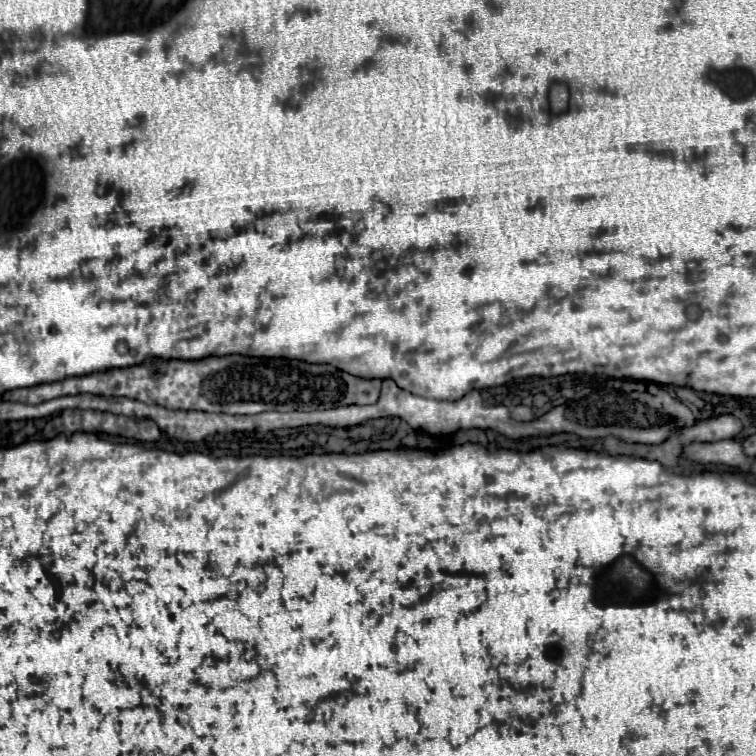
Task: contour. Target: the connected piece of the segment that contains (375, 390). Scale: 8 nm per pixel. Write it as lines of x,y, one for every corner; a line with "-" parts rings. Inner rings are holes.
212,355
196,361
168,359
160,363
140,363
122,369
108,369
80,377
66,377
54,383
42,383
34,387
22,387
2,393
4,401
20,401
20,403
42,403
48,399
56,399
62,395
116,395
138,399
148,405
162,405
168,409
200,409
210,413
228,413
228,415
254,415
262,411
316,411
316,409
332,409
340,405
364,405
376,403
380,395
380,379
362,379
336,369
328,363
306,363
298,359
266,359
266,357
244,357
244,355

